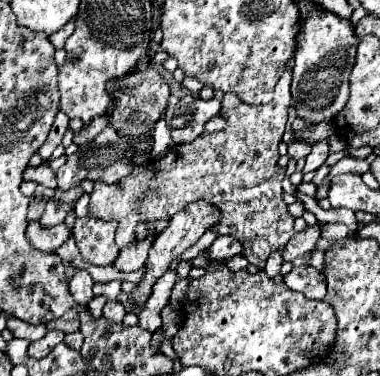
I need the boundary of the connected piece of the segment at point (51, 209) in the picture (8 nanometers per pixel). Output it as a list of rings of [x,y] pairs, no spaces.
[[[50,200],[46,204],[46,210],[44,210],[42,218],[40,218],[40,224],[44,224],[44,226],[56,226],[56,224],[64,222],[66,214],[72,212],[72,210],[74,210],[74,204],[58,204],[58,202]]]

